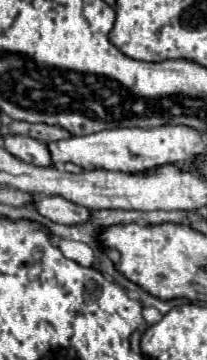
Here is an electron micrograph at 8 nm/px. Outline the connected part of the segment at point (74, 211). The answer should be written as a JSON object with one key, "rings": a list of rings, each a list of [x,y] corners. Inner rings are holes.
{"rings":[[[35,196],[35,208],[41,216],[49,218],[51,222],[67,226],[85,224],[91,218],[91,210],[57,196]]]}

